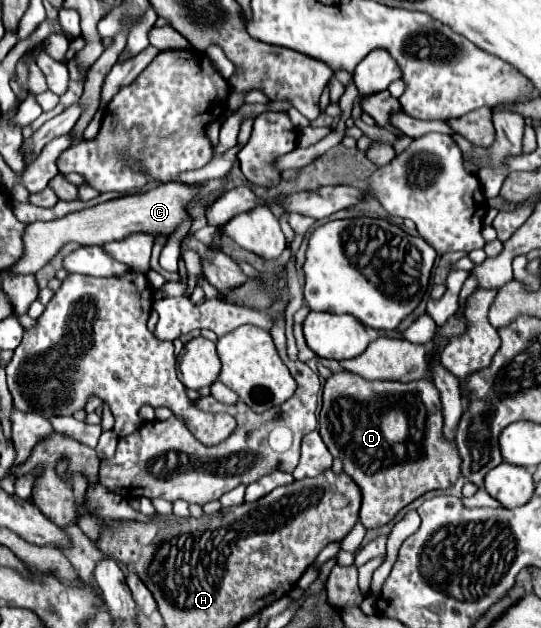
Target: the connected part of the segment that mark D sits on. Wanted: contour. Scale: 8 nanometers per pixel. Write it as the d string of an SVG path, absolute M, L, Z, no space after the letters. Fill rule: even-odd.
M350 371L332 373L324 385L324 407L320 411L320 435L332 457L344 463L344 473L356 481L362 491L360 521L366 529L382 527L400 509L432 489L448 489L460 477L460 455L456 445L444 437L444 415L440 393L432 377L410 383L368 381Z

